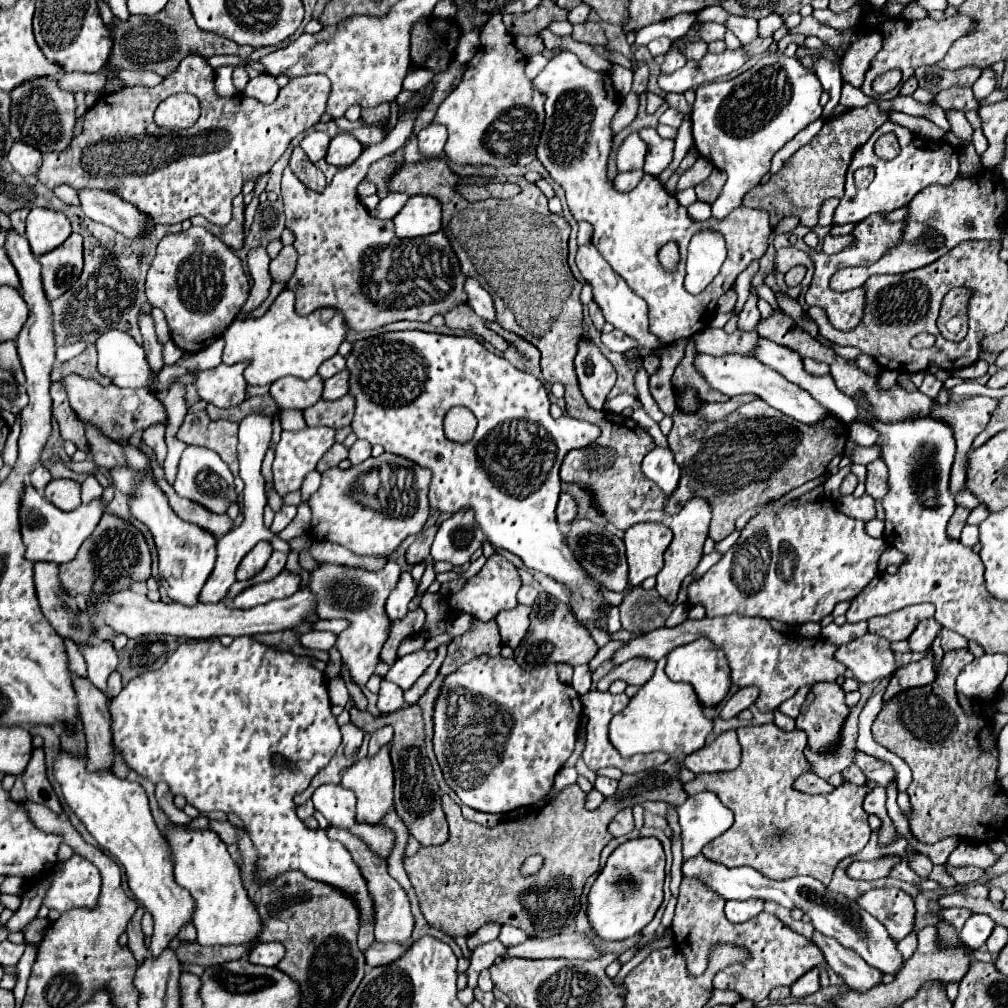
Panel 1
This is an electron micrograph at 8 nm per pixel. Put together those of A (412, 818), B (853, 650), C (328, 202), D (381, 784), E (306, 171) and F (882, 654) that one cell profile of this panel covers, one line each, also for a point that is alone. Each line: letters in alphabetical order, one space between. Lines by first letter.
A
B F
C
D
E

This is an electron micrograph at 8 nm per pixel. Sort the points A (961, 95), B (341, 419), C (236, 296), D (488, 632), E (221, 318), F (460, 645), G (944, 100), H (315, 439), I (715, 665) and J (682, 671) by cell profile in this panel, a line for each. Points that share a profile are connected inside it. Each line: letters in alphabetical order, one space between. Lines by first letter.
A G
B
C E
D F
H
I J

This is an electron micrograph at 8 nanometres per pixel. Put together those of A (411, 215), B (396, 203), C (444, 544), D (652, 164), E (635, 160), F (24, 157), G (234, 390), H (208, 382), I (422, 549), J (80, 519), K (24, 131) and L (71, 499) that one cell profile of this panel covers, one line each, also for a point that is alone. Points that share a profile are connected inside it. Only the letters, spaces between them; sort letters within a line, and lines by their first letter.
A
B
C
D
E
F
G H
I
J
K
L

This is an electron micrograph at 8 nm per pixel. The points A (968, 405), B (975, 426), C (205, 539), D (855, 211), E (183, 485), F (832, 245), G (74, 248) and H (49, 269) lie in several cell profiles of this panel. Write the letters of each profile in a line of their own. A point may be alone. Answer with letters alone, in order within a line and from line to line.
A B
C
D
E
F
G H

